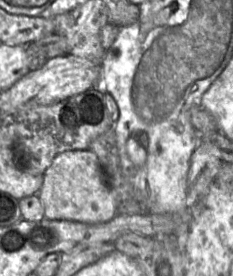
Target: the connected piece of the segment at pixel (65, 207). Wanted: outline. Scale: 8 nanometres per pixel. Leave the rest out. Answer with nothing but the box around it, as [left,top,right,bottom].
[37,149,118,224]

